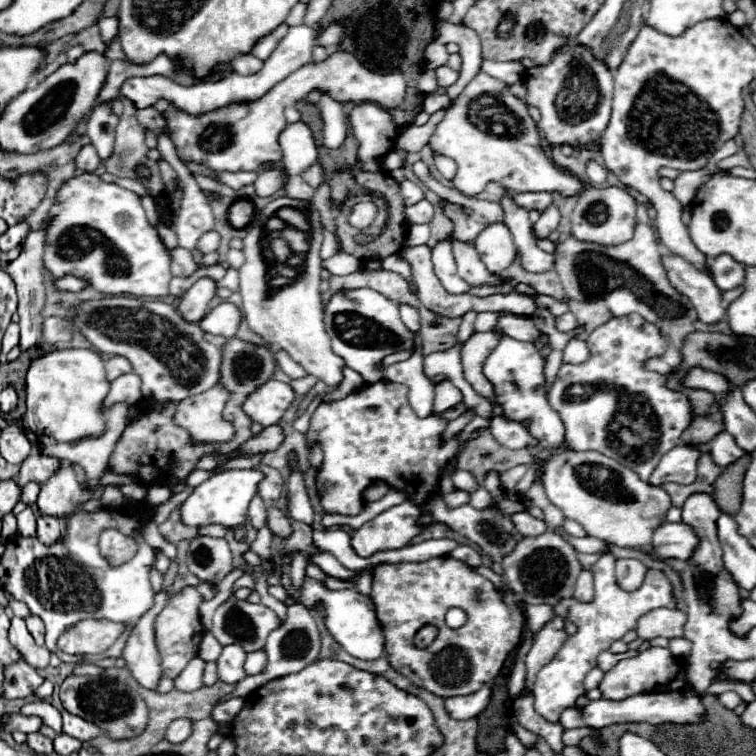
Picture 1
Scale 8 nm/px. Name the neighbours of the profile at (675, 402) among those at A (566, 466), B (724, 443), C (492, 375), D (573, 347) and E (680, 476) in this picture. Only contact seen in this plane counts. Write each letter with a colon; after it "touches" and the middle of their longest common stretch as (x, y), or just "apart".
A: touches (614, 460)
B: apart
C: touches (557, 413)
D: touches (585, 360)
E: touches (660, 460)

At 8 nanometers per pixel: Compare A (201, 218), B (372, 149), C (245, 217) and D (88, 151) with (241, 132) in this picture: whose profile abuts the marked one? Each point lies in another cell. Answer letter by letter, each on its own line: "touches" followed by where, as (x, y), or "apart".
A: touches (174, 145)
B: touches (374, 104)
C: apart
D: apart

